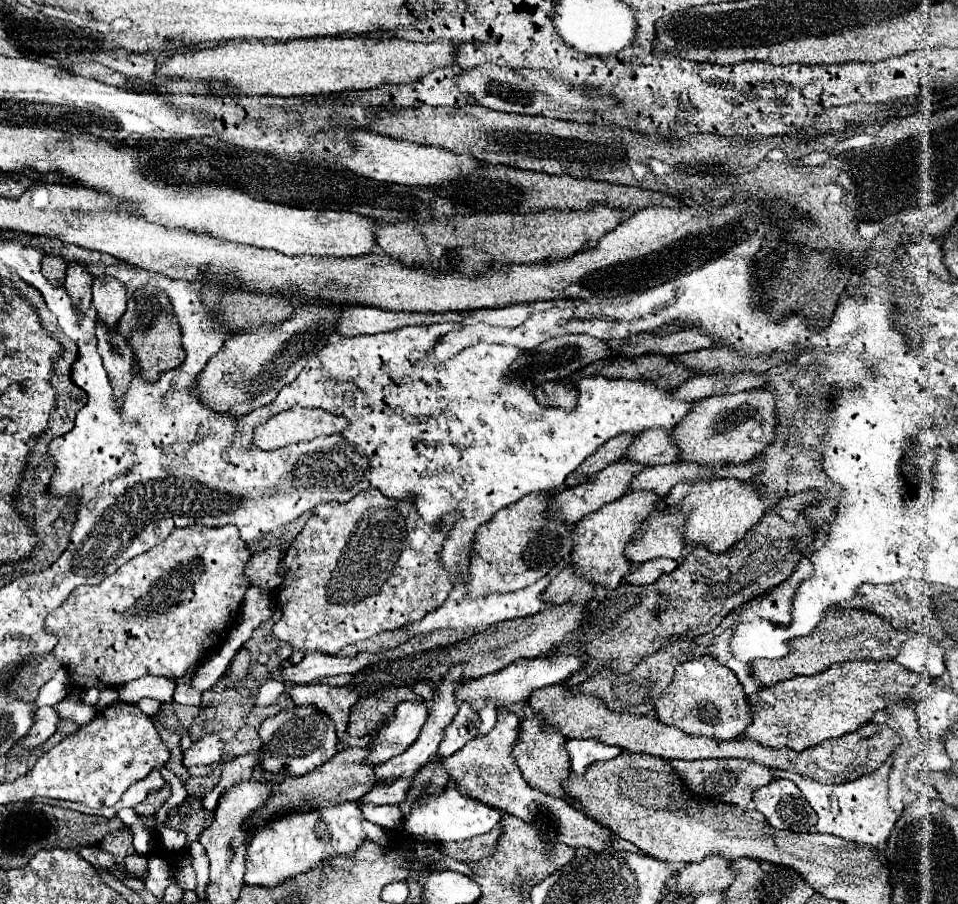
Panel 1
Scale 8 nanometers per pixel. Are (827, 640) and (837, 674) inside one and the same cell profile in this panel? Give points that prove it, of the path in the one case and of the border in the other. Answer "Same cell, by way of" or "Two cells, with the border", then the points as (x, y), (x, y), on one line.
Two cells, with the border (772, 685), (797, 676), (823, 673), (828, 667), (838, 663), (861, 660), (894, 660)

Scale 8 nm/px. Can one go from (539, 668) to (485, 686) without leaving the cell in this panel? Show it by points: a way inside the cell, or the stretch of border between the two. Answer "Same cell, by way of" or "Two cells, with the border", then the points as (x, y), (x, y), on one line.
Same cell, by way of (525, 682)

